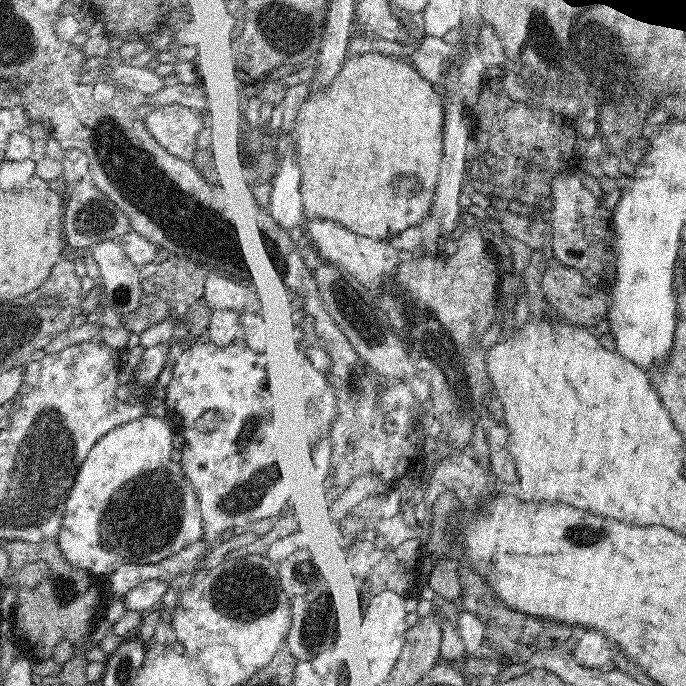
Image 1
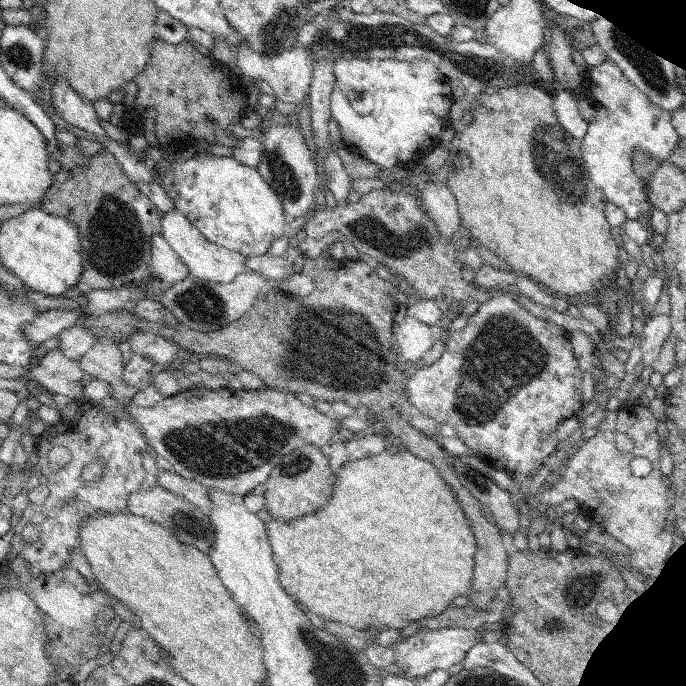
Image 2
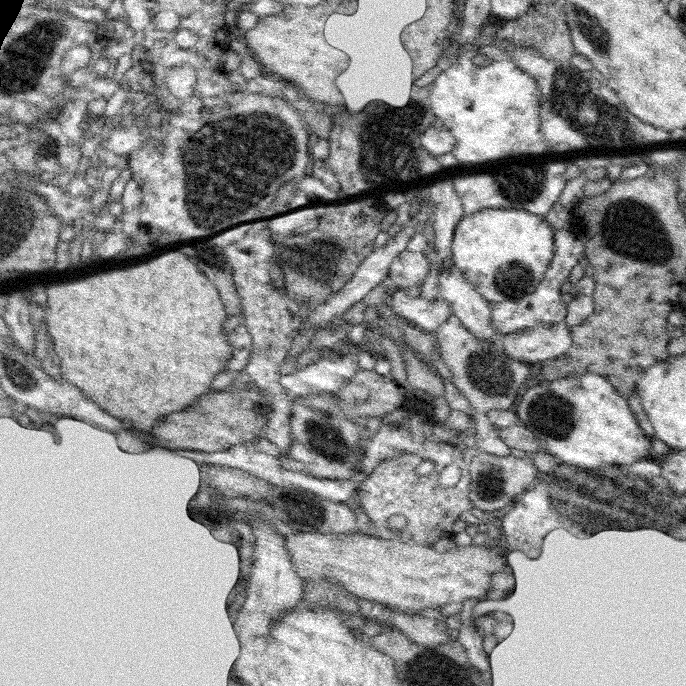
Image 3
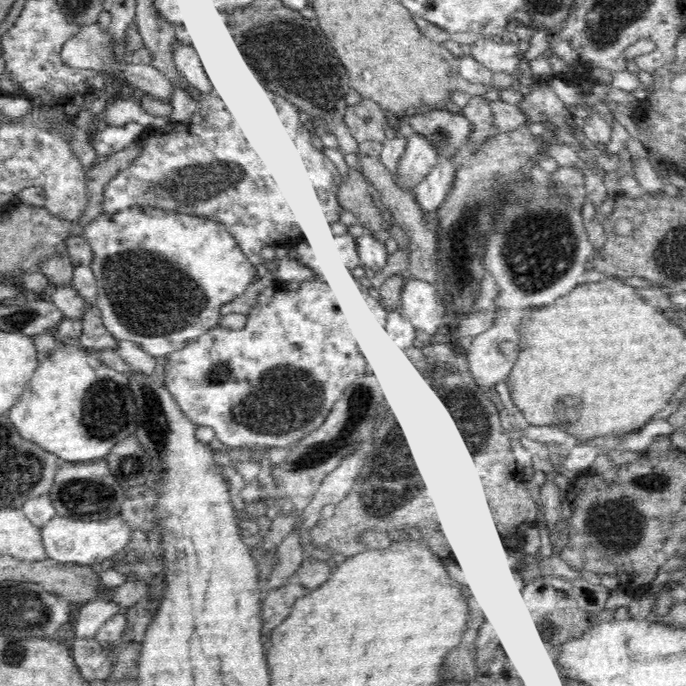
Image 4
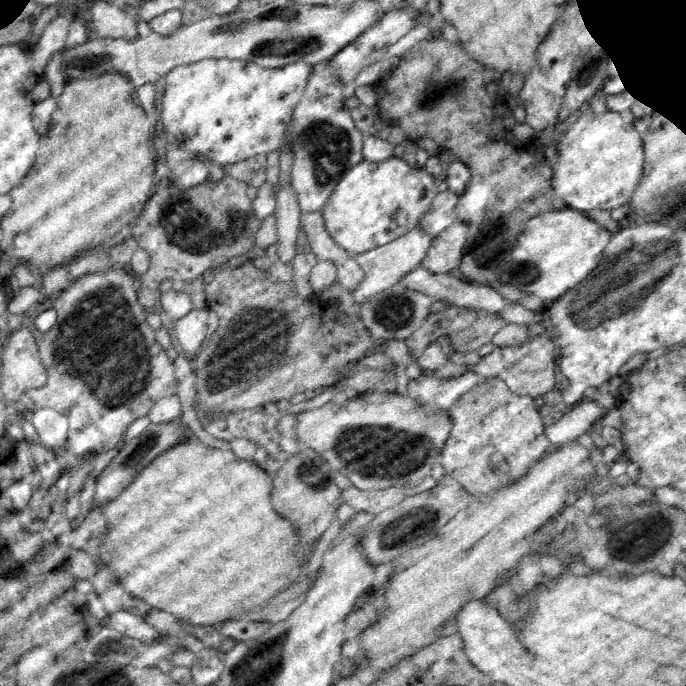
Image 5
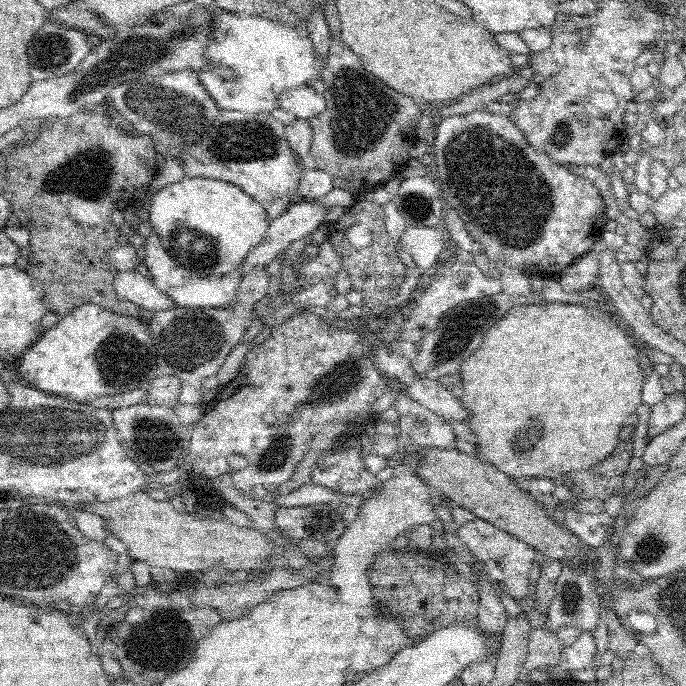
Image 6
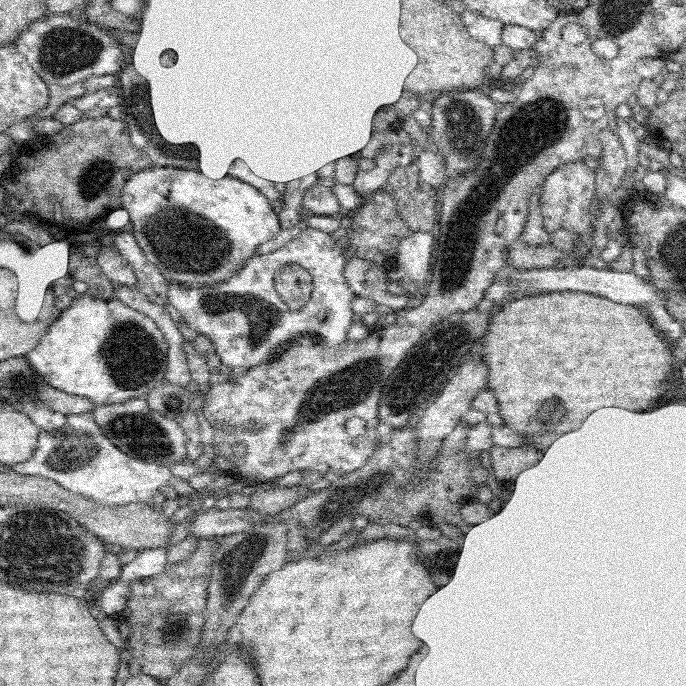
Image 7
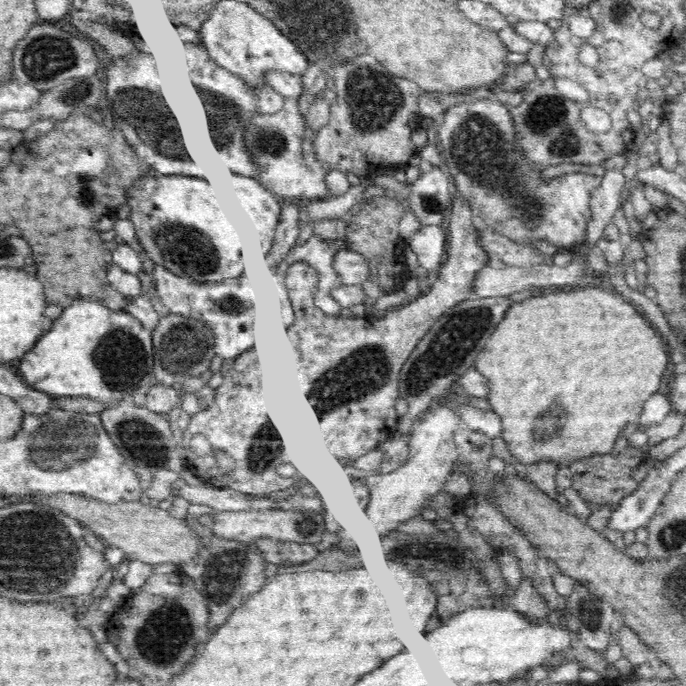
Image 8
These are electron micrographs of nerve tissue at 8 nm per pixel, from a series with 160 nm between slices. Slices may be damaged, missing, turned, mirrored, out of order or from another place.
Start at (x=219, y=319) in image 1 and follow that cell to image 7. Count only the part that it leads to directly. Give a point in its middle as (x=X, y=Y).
(x=362, y=277)

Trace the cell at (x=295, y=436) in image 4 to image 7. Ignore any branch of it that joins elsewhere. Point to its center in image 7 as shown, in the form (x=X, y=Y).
(x=245, y=320)

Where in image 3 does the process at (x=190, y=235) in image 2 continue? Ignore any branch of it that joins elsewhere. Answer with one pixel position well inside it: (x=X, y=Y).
(x=428, y=316)

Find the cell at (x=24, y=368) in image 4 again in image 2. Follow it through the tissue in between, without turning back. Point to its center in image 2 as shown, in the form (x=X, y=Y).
(x=6, y=154)

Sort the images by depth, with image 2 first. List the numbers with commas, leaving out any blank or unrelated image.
2, 5, 3, 6, 8, 7, 1, 4

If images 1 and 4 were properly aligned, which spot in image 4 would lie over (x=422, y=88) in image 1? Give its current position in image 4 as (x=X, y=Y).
(x=659, y=403)

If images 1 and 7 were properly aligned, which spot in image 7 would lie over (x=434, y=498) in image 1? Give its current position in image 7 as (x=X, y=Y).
(x=256, y=492)

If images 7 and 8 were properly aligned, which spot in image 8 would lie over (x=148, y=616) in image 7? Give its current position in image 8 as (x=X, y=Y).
(x=146, y=617)

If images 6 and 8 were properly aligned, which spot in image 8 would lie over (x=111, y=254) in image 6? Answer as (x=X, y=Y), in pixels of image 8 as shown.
(x=109, y=255)

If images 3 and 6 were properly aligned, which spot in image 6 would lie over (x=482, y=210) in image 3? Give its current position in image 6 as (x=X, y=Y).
(x=236, y=194)

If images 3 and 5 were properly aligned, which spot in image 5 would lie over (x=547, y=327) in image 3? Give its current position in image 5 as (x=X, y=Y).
(x=447, y=223)

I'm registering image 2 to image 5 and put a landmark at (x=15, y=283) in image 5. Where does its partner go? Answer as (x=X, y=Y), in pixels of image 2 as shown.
(x=592, y=298)

